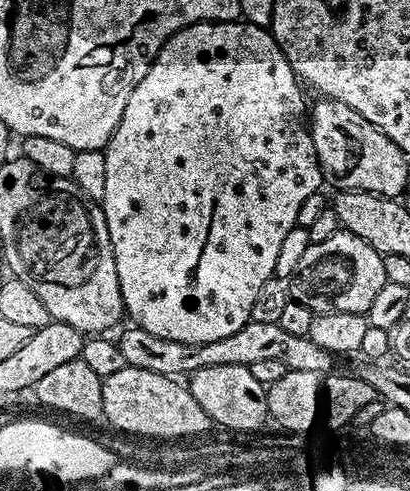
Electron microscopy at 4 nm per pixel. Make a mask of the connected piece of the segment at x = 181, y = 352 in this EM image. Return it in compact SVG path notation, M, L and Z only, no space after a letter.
M251 321L241 325L241 329L237 329L237 333L232 333L230 337L221 337L221 341L208 343L169 341L134 325L128 328L128 331L117 339L121 354L125 356L127 366L149 369L149 373L190 377L195 371L207 369L209 366L241 365L251 368L255 362L266 360L281 361L281 365L285 365L288 371L313 373L320 377L336 370L337 359L330 351L321 349L321 345L313 345L313 341L307 337L293 337L286 329L281 329L279 323Z

